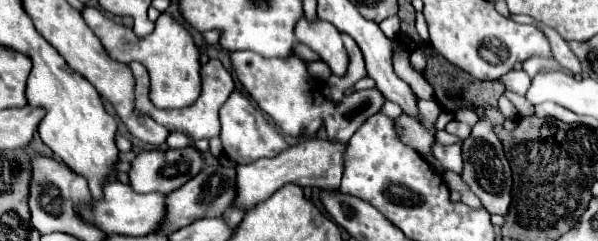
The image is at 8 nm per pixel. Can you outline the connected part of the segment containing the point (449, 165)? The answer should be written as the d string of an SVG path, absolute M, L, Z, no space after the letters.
M434 141L432 145L432 155L442 163L442 167L446 171L454 171L458 175L462 175L462 155L460 155L460 143L454 145L440 145Z

